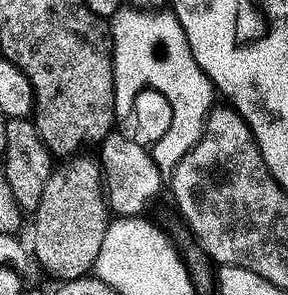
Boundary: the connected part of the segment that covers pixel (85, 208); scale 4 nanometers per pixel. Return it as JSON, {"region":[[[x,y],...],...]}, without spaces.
{"region":[[[77,156],[68,177],[57,176],[35,210],[36,234],[32,237],[31,252],[48,273],[59,279],[89,276],[102,251],[103,240],[110,224],[106,200],[106,178],[99,160]]]}

